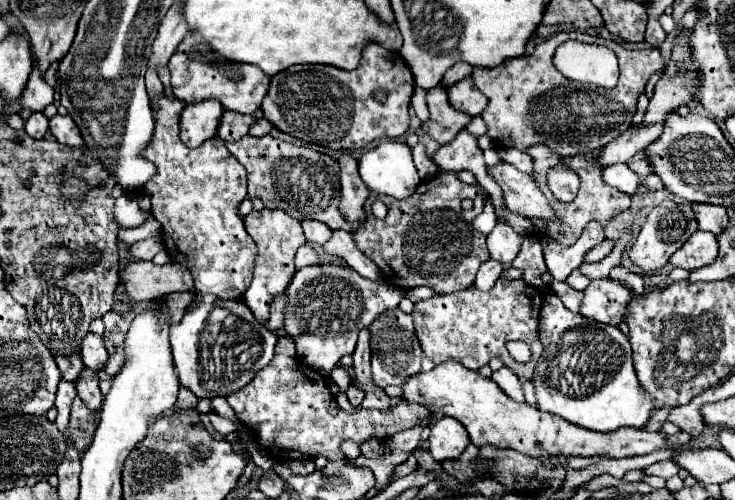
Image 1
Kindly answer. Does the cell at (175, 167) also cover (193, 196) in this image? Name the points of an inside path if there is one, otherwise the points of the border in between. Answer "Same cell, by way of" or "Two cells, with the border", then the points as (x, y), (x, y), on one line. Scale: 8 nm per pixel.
Same cell, by way of (186, 183)

